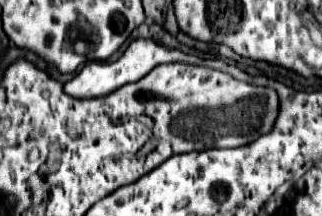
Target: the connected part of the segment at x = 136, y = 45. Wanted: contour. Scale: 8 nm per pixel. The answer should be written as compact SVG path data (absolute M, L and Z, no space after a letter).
M136 38L136 40L130 42L126 52L116 62L110 62L108 66L106 66L106 62L88 62L70 82L64 84L64 92L70 94L72 98L98 98L102 94L110 94L110 92L118 90L120 86L124 86L128 82L140 80L142 76L146 76L158 64L182 62L182 60L184 60L184 56L182 56L180 50L166 48L166 46L156 44L154 40L148 40L148 38Z

